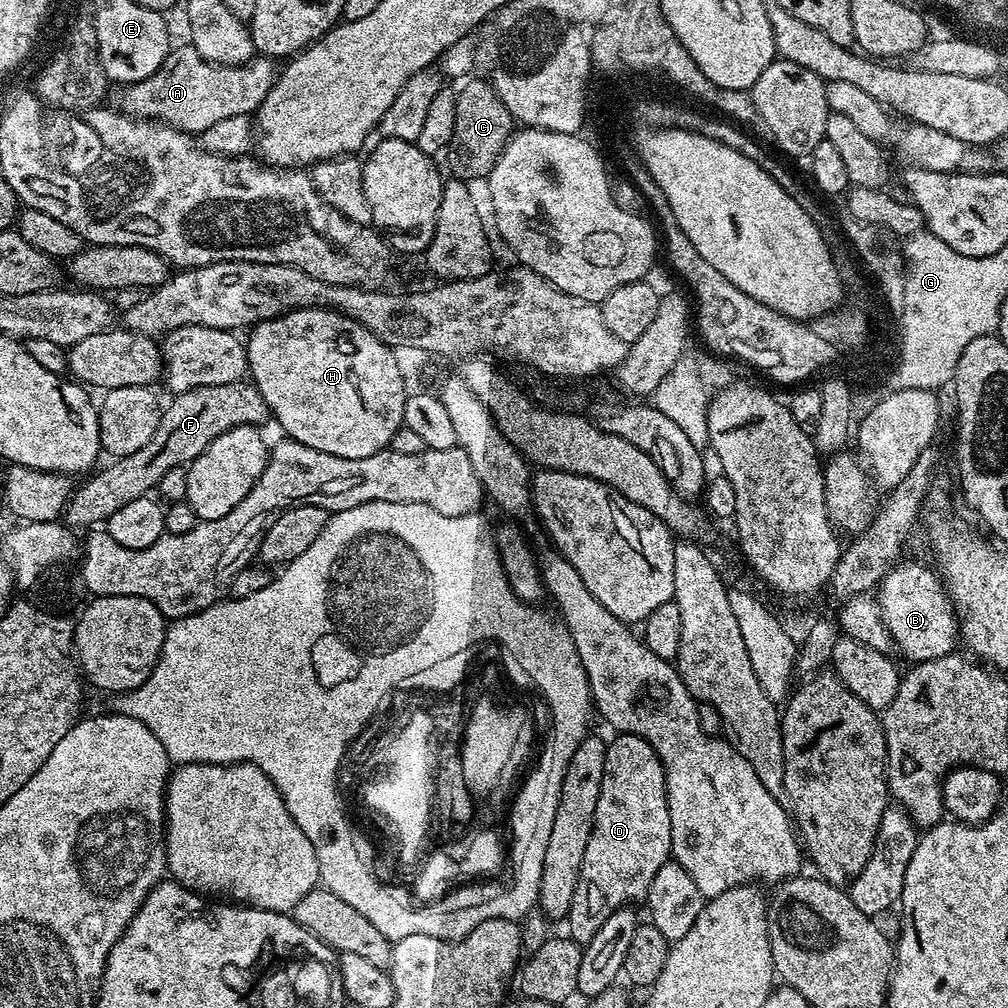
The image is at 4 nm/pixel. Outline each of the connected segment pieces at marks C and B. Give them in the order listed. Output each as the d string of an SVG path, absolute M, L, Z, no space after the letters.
M465 79L459 85L456 94L458 114L454 114L454 134L450 145L452 164L460 171L457 172L459 179L465 182L483 181L488 177L502 150L514 135L512 114L496 93L495 87L487 79L472 79Z
M910 560L905 564L897 562L888 569L878 585L878 603L886 630L890 630L895 651L900 651L908 662L942 658L958 644L956 610L937 573L929 565L928 568Z

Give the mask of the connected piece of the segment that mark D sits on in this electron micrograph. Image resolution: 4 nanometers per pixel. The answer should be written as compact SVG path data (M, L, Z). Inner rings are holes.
M625 734L614 736L613 740L609 739L607 741L606 770L602 774L602 786L598 794L598 810L594 810L594 826L590 830L590 842L586 842L586 854L582 854L582 866L578 874L578 886L574 890L574 902L570 902L570 910L566 917L567 935L581 946L591 942L594 934L598 934L602 922L606 922L606 918L610 918L610 914L614 914L619 908L635 905L635 900L643 901L650 890L650 882L654 882L654 874L658 874L658 870L662 870L662 866L669 863L672 856L672 823L670 822L670 810L668 809L667 779L664 777L663 762L650 746L650 742L642 737Z

